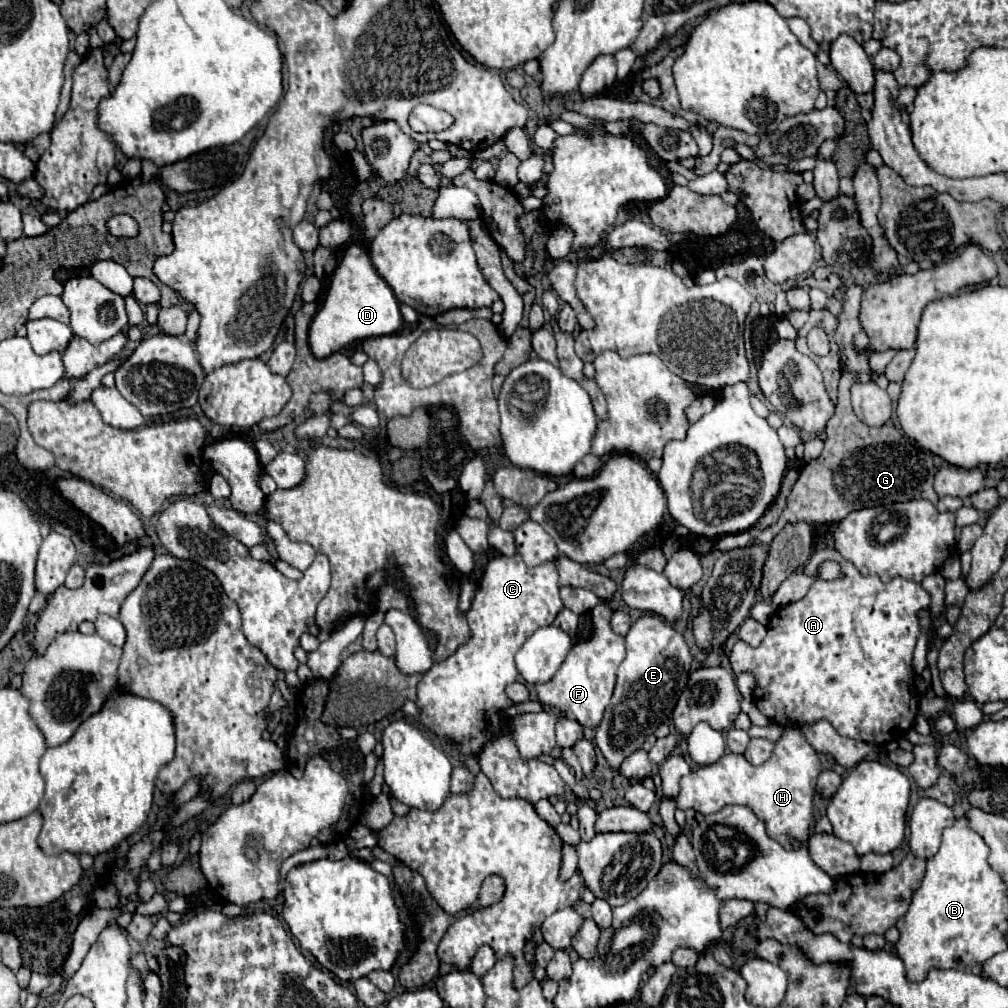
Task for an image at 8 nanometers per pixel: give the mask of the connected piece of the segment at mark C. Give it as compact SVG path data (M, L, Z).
M520 554L492 558L478 584L472 606L466 612L470 638L462 646L458 646L452 656L434 664L428 672L424 672L418 682L416 704L420 708L420 722L438 738L456 746L466 756L476 756L484 748L484 744L498 734L512 734L516 748L524 760L536 758L540 754L550 754L552 748L556 746L556 736L554 736L556 716L552 712L538 712L538 714L522 712L516 716L508 716L506 708L510 708L514 702L506 696L506 686L518 680L518 668L514 662L518 648L522 648L526 638L530 638L538 628L550 626L562 608L564 604L558 594L558 572L552 562L532 568L524 564Z

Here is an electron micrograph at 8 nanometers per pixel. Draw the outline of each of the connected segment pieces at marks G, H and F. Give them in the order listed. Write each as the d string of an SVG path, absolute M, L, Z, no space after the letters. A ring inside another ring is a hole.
M842 372L838 384L836 414L826 426L822 454L802 468L780 520L774 526L762 530L762 534L758 534L750 544L768 546L788 522L832 524L844 520L852 510L908 502L916 498L924 498L932 504L938 504L938 494L932 488L936 474L932 454L914 444L914 440L900 434L892 424L884 424L880 428L870 428L862 424L862 420L858 420L850 406L850 386L856 380L858 374Z
M786 728L776 742L774 754L768 762L752 766L742 754L726 754L716 764L700 766L680 780L680 794L676 798L680 810L694 808L700 814L712 814L726 804L746 804L760 820L764 820L768 834L784 848L792 840L808 842L814 822L812 798L814 786L822 771L819 754L806 742L798 728Z
M598 604L590 610L592 618L592 634L586 640L580 640L572 646L570 654L566 656L560 670L554 678L546 684L536 684L534 694L544 706L554 706L562 710L568 718L576 720L586 728L596 728L602 720L606 706L610 704L614 684L616 684L616 670L626 656L624 638L614 634L610 628L612 610L606 604Z

